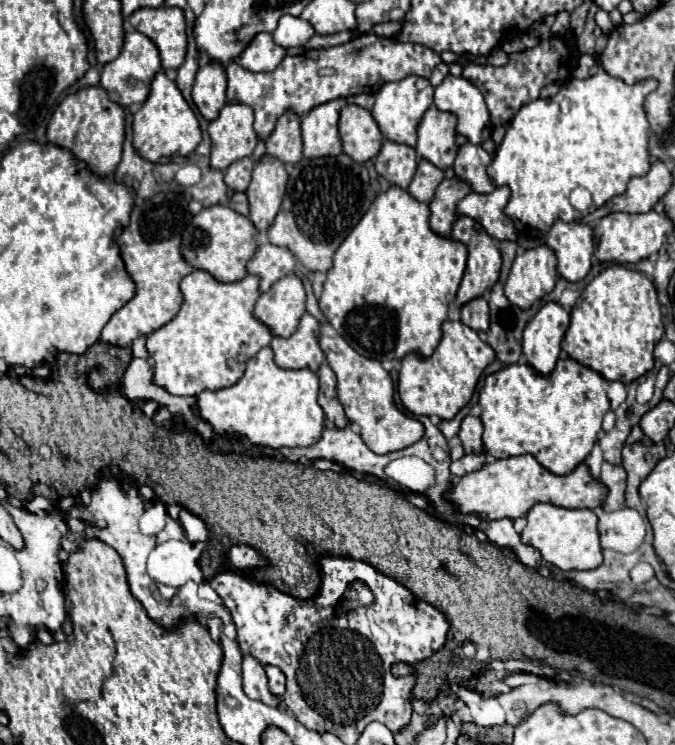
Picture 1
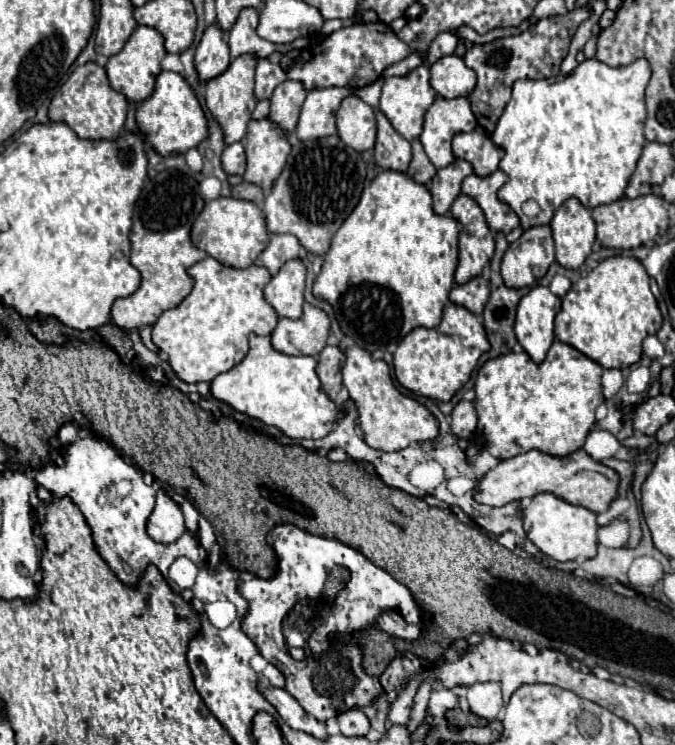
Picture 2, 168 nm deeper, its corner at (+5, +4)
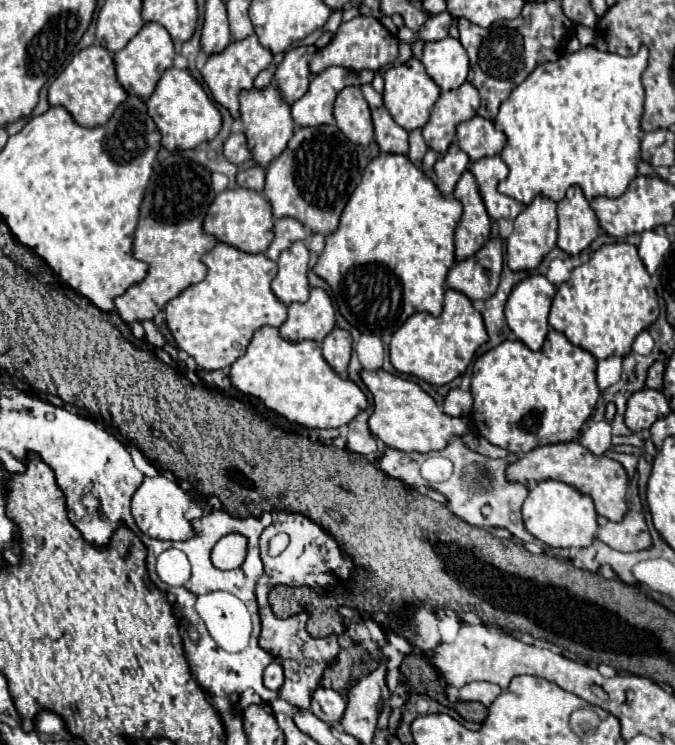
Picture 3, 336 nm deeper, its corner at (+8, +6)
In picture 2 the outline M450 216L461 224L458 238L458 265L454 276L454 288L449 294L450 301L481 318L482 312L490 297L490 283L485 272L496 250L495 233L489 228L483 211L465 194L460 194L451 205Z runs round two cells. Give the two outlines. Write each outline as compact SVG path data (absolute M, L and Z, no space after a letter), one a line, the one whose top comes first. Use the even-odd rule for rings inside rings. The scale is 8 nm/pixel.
M460 194L451 205L450 216L461 224L458 238L458 265L454 276L455 285L462 285L469 282L476 275L485 274L488 264L494 256L496 250L495 233L489 228L484 218L483 211L465 194Z
M485 274L476 275L471 281L454 285L449 294L450 301L481 318L482 312L490 297L490 283Z

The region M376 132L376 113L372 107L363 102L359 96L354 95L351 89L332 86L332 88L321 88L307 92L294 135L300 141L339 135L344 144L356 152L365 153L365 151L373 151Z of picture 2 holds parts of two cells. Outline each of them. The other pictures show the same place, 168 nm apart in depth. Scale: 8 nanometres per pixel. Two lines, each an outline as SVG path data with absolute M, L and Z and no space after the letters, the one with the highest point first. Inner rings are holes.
M332 86L332 88L321 88L307 92L306 99L303 101L297 121L294 135L300 141L316 140L327 136L337 135L336 112L341 101L353 92L349 88Z
M357 95L346 96L336 112L337 135L344 144L365 153L376 143L376 113Z

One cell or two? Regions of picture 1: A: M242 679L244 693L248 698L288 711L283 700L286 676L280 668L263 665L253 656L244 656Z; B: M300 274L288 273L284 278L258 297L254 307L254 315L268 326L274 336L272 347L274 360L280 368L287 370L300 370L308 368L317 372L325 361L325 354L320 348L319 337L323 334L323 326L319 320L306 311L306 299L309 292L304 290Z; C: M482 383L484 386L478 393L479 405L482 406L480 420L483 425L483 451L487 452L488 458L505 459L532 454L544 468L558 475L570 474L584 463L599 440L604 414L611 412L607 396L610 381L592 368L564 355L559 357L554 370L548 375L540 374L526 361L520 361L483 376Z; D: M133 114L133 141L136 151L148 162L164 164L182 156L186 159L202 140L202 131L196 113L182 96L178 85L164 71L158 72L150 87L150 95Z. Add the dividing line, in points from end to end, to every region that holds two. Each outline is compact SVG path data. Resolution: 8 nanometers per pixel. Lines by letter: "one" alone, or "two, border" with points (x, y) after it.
A: two, border (265, 665), (264, 671), (268, 687), (274, 693), (282, 696)
B: two, border (306, 311), (299, 319), (296, 329), (290, 335), (286, 337), (274, 336)
C: one
D: one

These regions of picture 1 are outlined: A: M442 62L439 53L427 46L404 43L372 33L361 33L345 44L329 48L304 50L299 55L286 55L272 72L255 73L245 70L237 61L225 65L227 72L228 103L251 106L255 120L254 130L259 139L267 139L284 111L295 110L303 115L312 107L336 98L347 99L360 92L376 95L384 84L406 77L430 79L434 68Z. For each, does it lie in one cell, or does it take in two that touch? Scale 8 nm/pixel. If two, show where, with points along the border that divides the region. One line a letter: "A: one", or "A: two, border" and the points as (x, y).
A: one

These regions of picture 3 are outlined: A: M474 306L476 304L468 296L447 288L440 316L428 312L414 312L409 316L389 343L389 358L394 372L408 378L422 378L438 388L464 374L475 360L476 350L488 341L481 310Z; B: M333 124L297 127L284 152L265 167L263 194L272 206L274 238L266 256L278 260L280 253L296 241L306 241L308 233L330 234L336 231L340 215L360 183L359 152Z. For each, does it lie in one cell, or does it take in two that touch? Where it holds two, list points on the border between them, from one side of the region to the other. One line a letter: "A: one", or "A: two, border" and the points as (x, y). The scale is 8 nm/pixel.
A: one
B: two, border (275, 219), (285, 215), (295, 217), (308, 232)

